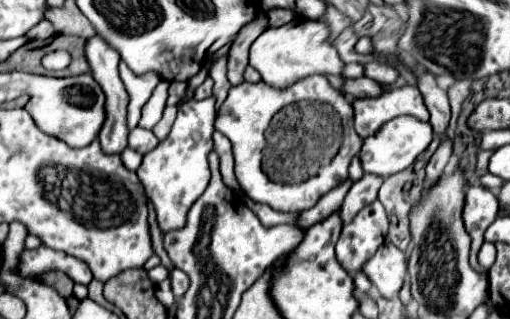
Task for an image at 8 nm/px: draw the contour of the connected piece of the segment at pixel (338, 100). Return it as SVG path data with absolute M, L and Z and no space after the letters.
M321 75L301 79L285 91L273 89L265 81L243 81L231 87L219 109L215 129L221 131L235 149L235 177L245 195L277 211L293 213L311 209L321 195L343 181L351 157L359 153L363 143L353 129L351 103Z

